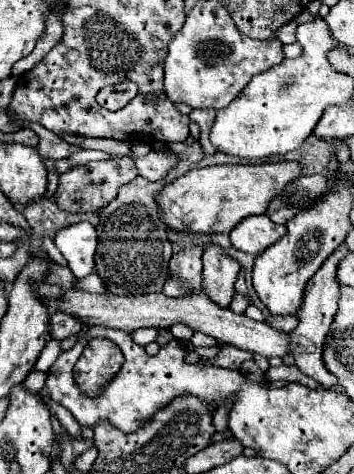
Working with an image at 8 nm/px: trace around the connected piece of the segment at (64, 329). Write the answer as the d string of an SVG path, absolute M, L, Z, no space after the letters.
M51 313L49 325L51 325L51 337L59 339L59 341L73 337L81 331L79 319L71 319L71 315L67 315L67 313Z

